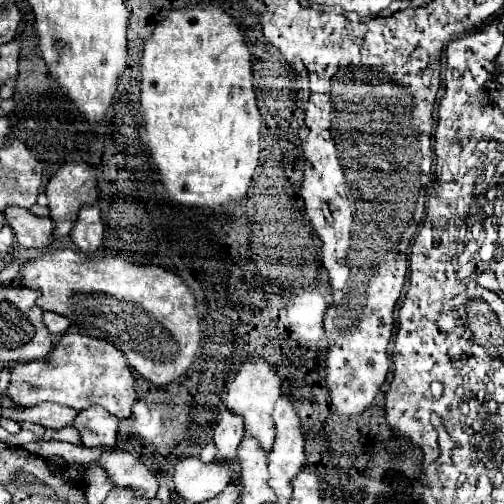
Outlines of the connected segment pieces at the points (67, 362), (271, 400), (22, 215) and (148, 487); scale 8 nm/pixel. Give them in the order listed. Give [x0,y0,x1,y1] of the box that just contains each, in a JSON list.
[[8,334,138,418],[226,356,280,450],[4,206,54,248],[98,448,158,500]]

